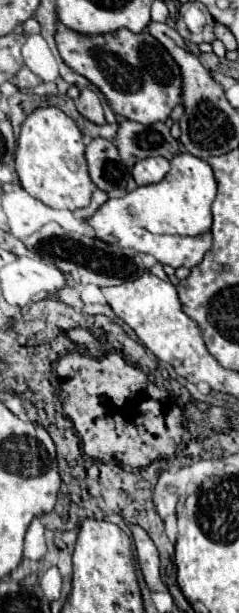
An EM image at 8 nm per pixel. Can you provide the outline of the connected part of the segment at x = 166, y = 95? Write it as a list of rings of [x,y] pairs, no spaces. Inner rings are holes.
[[[59,25],[55,43],[65,65],[91,81],[105,95],[109,107],[129,121],[143,125],[167,121],[173,107],[181,103],[179,65],[149,31],[131,33],[129,29],[119,29],[91,37]]]

